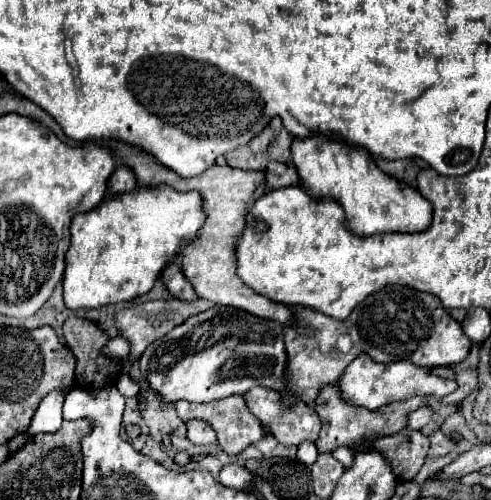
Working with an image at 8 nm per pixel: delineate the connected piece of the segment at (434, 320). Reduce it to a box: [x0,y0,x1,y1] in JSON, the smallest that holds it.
[284,286,472,404]

